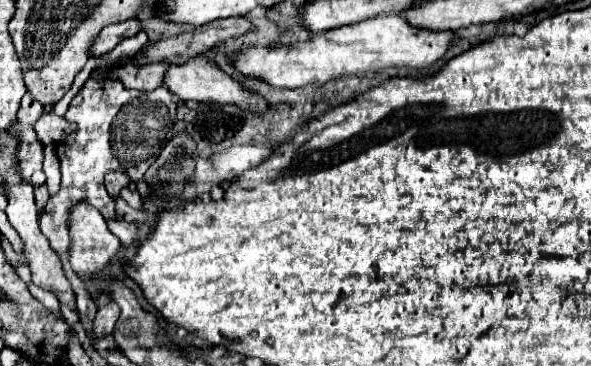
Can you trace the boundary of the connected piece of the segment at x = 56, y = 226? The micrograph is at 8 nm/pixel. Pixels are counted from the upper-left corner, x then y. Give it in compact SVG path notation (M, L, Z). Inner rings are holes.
M103 62L91 72L89 80L71 100L71 106L65 118L77 124L77 132L57 144L57 156L61 164L61 190L55 196L51 196L51 200L45 206L45 214L39 220L41 232L47 236L51 248L57 252L63 264L65 276L69 278L77 294L77 308L79 308L79 316L87 336L91 336L91 322L95 320L97 304L89 296L87 284L71 270L71 264L69 264L71 208L75 208L75 204L85 202L97 208L105 220L117 220L115 200L109 198L103 184L105 174L123 172L133 182L141 180L149 164L157 158L157 154L163 150L163 146L171 138L171 132L175 128L175 108L177 108L175 94L167 92L167 88L159 86L153 92L129 90L129 88L123 88L123 82L119 80L103 78L105 72L111 72L111 64L107 62Z

